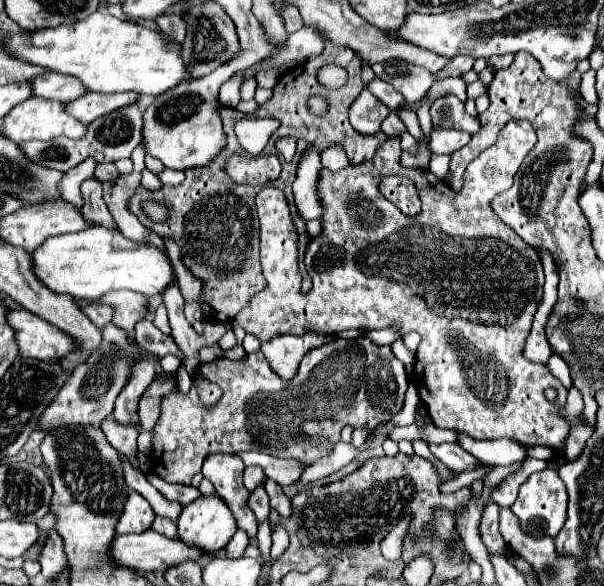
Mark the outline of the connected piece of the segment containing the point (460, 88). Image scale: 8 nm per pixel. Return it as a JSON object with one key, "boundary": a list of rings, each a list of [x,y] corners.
{"boundary":[[[442,78],[442,80],[436,80],[434,86],[428,90],[424,100],[436,100],[438,96],[448,96],[448,94],[454,94],[454,96],[466,100],[466,82],[460,80],[460,78]]]}

